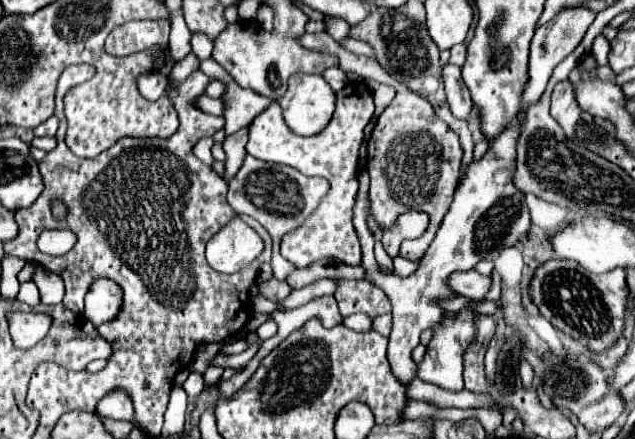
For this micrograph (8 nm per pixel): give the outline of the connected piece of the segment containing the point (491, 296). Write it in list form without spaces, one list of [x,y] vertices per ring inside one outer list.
[[[495,270],[491,273],[491,277],[492,277],[492,287],[490,287],[490,291],[488,291],[486,296],[481,301],[498,301],[498,300],[500,300],[501,279]]]

